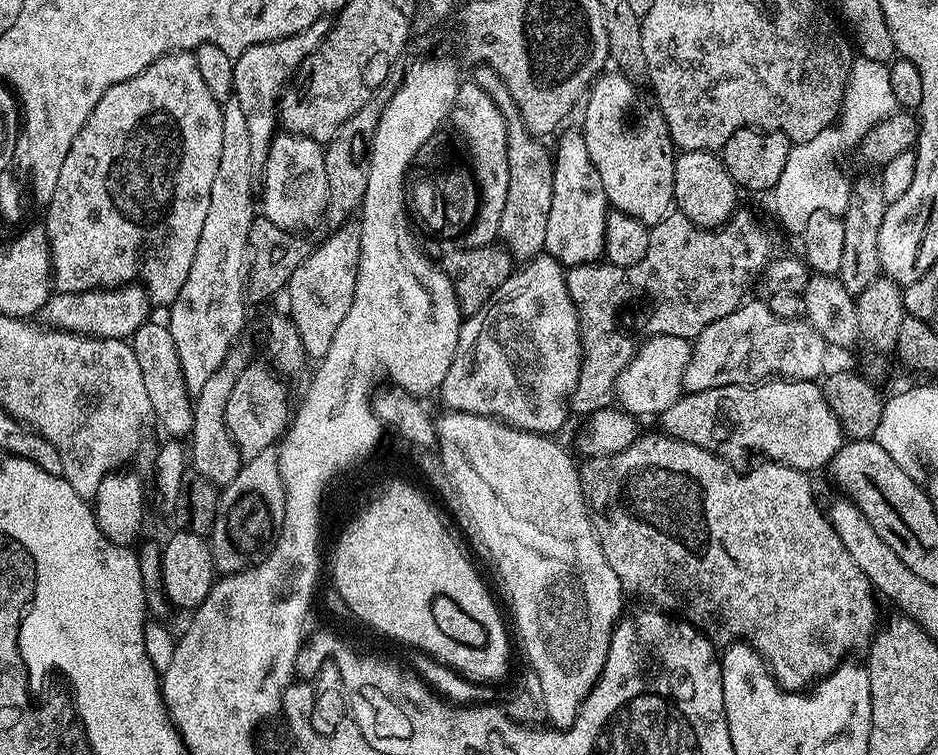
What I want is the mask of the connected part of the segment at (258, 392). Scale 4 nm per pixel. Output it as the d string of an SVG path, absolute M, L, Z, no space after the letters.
M252 362L242 369L234 382L234 390L230 390L230 398L226 401L226 426L244 460L253 460L258 454L269 451L283 437L290 423L288 392L284 389L285 381L271 367L261 364Z

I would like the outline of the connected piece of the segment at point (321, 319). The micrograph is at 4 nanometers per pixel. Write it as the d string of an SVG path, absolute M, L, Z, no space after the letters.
M340 226L335 229L333 236L325 238L321 244L317 243L312 249L312 253L300 263L298 270L290 274L286 285L288 292L288 308L294 326L298 330L298 338L302 338L305 357L313 361L320 361L330 350L330 342L334 342L334 333L338 330L338 325L342 323L342 318L346 318L350 306L354 302L354 286L358 282L358 262L360 261L360 229L356 226Z

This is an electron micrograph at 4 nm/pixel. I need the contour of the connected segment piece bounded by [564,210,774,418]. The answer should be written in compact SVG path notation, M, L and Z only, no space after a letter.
M737 210L732 218L719 228L703 228L680 213L669 212L661 224L650 228L652 237L646 258L629 268L619 268L607 262L578 264L564 273L570 298L580 316L580 341L584 343L584 361L580 364L580 377L572 394L570 408L583 418L613 403L616 379L634 358L636 349L650 336L686 336L695 338L710 322L726 318L726 314L745 303L744 287L759 277L769 260L773 259L772 236L760 225L752 212Z

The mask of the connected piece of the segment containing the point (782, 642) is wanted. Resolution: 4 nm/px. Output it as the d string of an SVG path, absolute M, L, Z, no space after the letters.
M663 434L657 436L637 435L635 442L626 446L613 456L593 456L585 459L579 465L580 481L584 487L584 496L588 500L592 525L596 527L596 535L600 537L602 554L606 554L606 562L618 574L620 585L625 593L641 596L645 605L661 612L675 614L694 625L703 636L708 637L717 646L727 646L737 642L751 644L764 659L771 672L785 690L804 690L823 680L833 670L849 659L848 652L855 648L867 649L876 635L878 619L876 620L877 593L872 583L854 566L854 558L846 554L842 546L842 538L829 522L825 509L820 508L818 501L812 497L812 484L809 473L800 472L785 464L775 462L760 462L757 468L737 470L726 460L721 460L714 452L707 452L685 440L673 440Z

